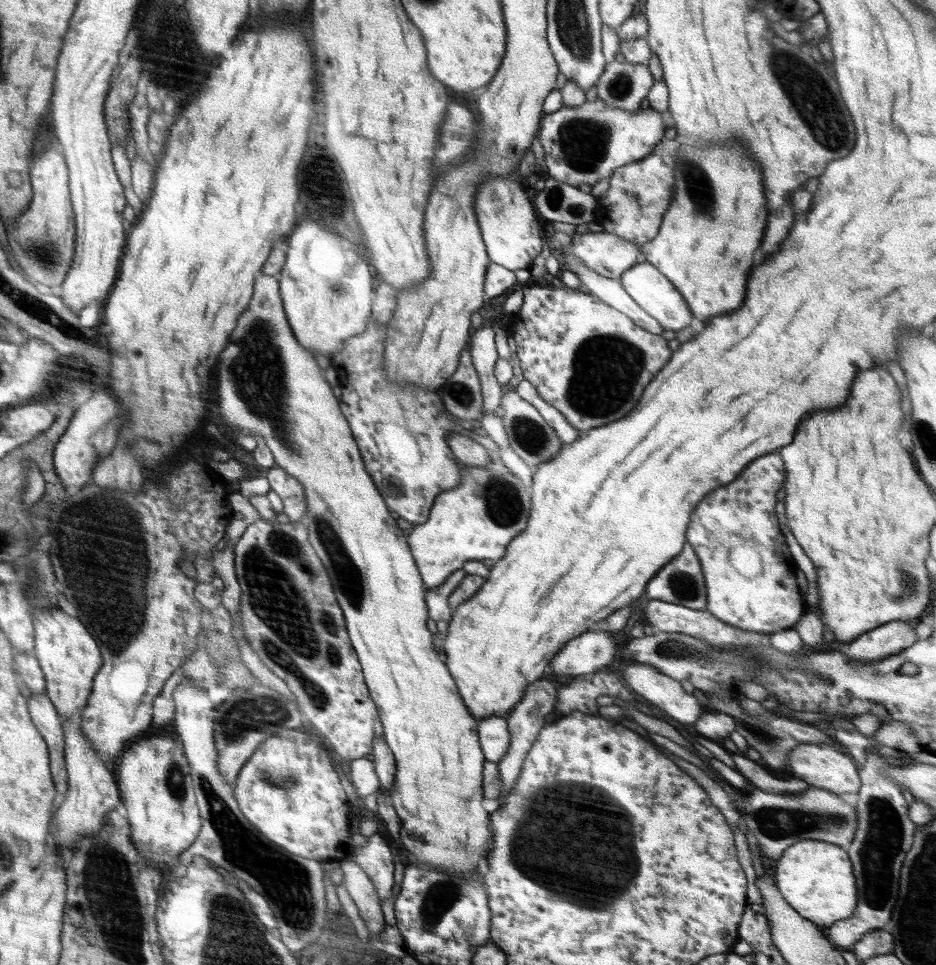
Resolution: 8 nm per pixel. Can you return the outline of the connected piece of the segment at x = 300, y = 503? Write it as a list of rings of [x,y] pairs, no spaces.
[[[271,468],[266,478],[271,490],[280,496],[283,504],[283,512],[292,523],[304,521],[307,513],[307,498],[305,488],[291,475],[280,468]]]

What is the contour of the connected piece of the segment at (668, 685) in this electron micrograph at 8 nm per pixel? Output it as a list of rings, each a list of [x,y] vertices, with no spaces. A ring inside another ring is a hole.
[[[628,664],[618,673],[631,690],[670,712],[680,722],[696,722],[704,714],[694,695],[686,693],[680,682],[653,666]]]

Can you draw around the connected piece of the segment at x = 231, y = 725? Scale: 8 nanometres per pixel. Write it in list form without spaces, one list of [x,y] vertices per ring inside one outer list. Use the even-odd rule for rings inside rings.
[[[260,684],[252,688],[238,686],[228,700],[215,709],[212,737],[218,753],[220,774],[230,788],[234,788],[236,777],[246,760],[268,736],[302,726],[300,714],[301,711],[298,712],[293,701],[290,702],[286,696],[282,696],[282,693],[276,692],[273,688]]]

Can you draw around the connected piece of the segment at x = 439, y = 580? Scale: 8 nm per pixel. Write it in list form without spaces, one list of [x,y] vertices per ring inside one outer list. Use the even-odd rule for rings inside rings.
[[[490,451],[490,457],[490,464],[486,468],[464,467],[460,482],[435,498],[428,520],[407,532],[408,546],[428,589],[442,584],[452,572],[462,569],[466,561],[477,560],[488,564],[499,561],[506,552],[507,544],[526,528],[531,511],[530,490],[502,464],[496,452]]]

